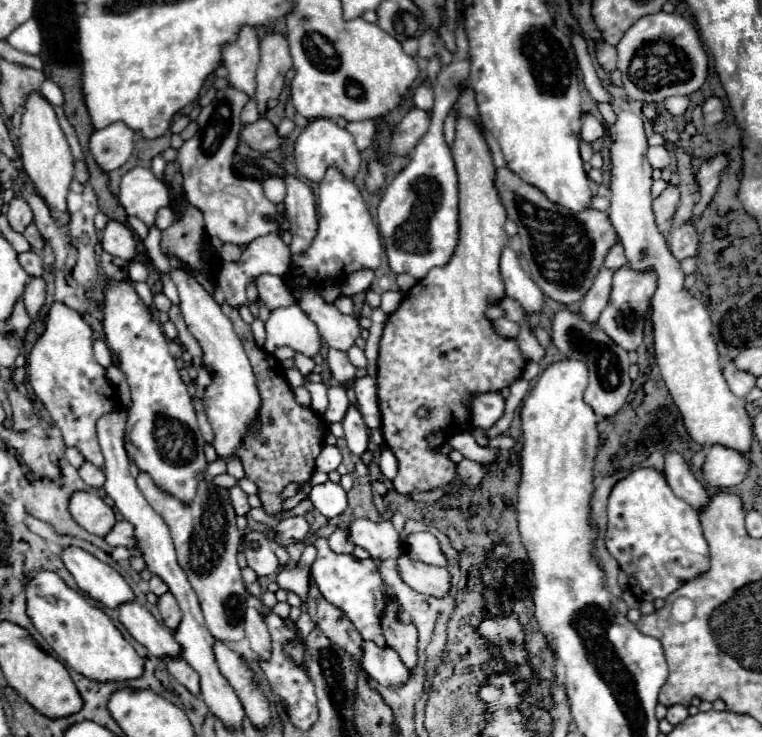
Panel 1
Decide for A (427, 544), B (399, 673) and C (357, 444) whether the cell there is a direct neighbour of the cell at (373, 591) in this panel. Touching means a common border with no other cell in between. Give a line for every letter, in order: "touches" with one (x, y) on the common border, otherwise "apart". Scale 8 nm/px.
A: apart
B: touches (375, 644)
C: apart

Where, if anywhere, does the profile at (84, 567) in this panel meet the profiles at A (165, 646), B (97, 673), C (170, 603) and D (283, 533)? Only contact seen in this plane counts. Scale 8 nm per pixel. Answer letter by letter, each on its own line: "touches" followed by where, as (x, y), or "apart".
A: touches (125, 603)
B: touches (83, 593)
C: apart
D: apart

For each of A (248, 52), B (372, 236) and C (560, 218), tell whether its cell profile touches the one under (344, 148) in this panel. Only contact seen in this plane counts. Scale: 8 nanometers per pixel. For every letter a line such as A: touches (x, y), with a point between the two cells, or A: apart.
A: apart
B: touches (339, 171)
C: apart

